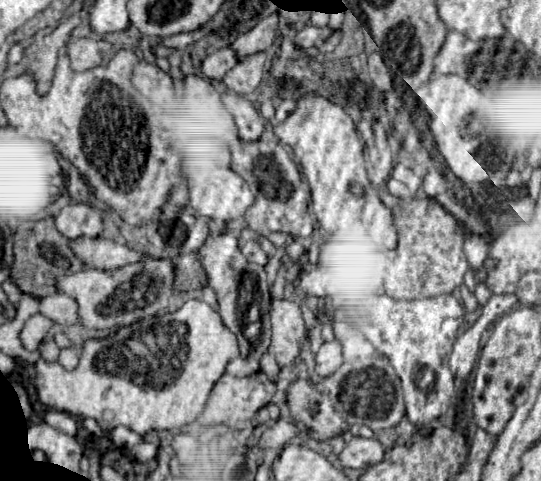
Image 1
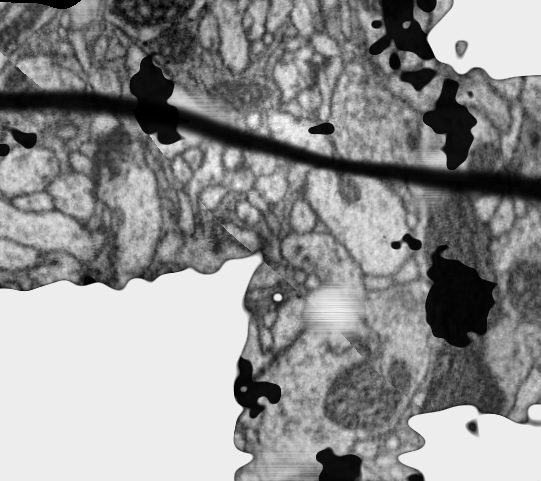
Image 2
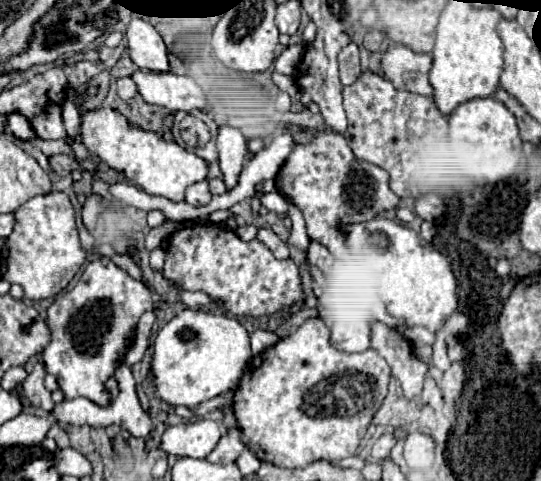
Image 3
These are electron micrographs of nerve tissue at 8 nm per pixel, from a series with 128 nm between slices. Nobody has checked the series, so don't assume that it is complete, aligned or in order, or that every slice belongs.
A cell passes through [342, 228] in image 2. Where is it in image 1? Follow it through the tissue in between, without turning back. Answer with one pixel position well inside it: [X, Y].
[332, 153]

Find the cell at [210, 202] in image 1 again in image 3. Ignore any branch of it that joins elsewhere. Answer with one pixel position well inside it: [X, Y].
[161, 169]

